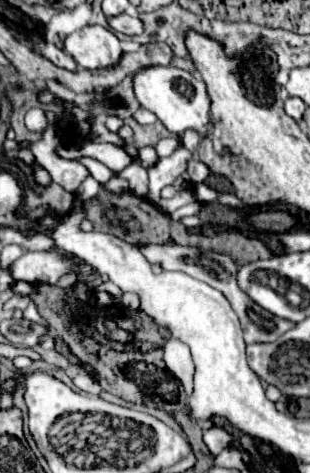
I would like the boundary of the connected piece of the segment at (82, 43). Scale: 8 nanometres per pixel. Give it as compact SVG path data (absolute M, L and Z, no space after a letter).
M86 25L70 33L64 41L64 49L82 69L90 71L116 67L124 53L118 37L100 25Z

